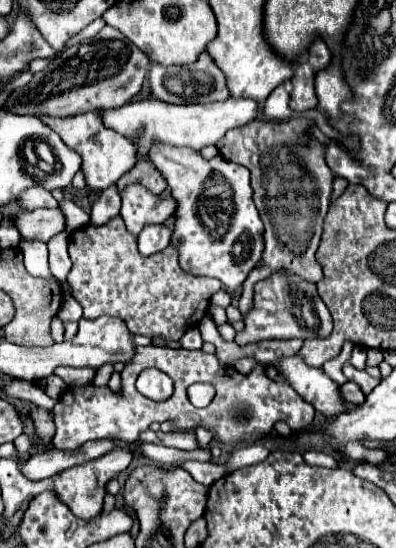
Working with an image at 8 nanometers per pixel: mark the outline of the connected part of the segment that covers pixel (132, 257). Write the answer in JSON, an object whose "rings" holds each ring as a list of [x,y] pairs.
{"rings":[[[120,216],[104,226],[88,224],[72,232],[68,252],[72,270],[66,280],[72,288],[72,296],[82,304],[84,318],[114,316],[126,322],[132,334],[178,340],[184,330],[192,326],[192,320],[194,326],[198,324],[208,310],[210,296],[222,288],[216,278],[194,278],[182,272],[172,246],[150,258],[142,258],[136,248],[136,238],[126,234]]]}

